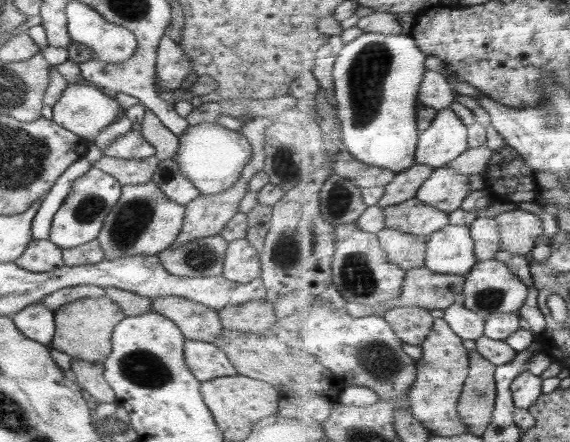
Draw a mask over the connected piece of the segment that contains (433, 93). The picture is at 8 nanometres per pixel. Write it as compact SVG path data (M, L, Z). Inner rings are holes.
M428 70L422 83L421 103L443 110L450 108L456 99L452 83L441 72Z

